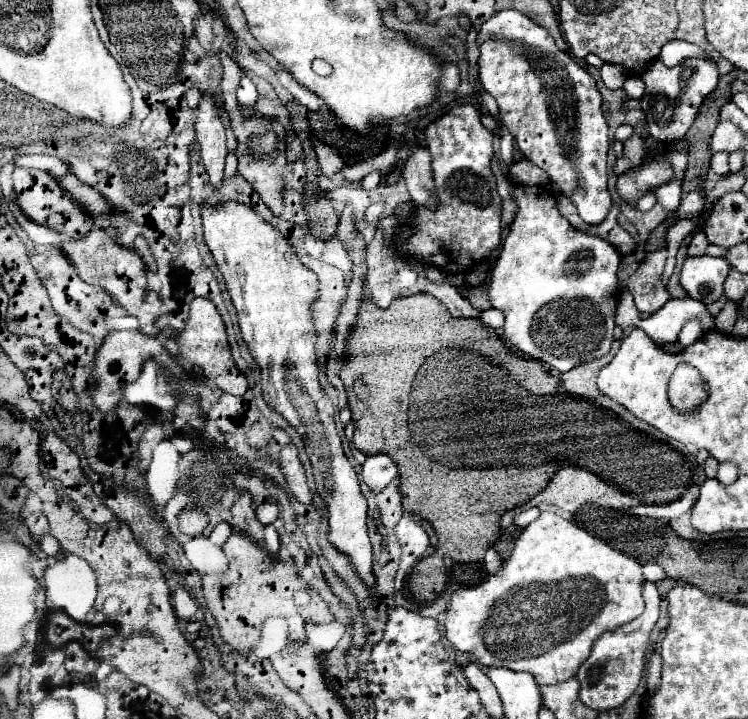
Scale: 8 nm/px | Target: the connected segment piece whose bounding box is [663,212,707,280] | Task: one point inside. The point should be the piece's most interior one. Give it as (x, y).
(675, 234)

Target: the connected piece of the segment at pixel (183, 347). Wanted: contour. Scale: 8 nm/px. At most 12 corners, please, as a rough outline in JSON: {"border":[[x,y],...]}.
{"border":[[195,298],[179,352],[223,392],[249,380],[231,360],[217,306]]}

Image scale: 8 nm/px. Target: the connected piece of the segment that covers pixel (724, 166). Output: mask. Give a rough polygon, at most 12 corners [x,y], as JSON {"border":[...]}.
{"border":[[727,152],[713,154],[711,170],[729,174]]}

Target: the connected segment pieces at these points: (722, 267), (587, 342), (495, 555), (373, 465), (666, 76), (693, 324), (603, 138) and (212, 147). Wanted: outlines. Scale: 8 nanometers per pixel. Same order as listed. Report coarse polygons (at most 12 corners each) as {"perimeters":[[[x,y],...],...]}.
{"perimeters":[[[685,258],[679,282],[713,304],[731,270],[725,258]],[[539,186],[487,288],[503,340],[569,372],[613,342],[621,254]],[[495,548],[485,554],[485,568],[495,574],[503,566],[503,558]],[[387,454],[367,456],[365,484],[379,492],[397,478],[397,464]],[[661,58],[643,70],[641,108],[649,134],[681,140],[719,70],[685,58]],[[691,320],[678,337],[681,346],[693,344],[701,334],[699,322]],[[517,10],[477,32],[479,80],[527,160],[607,218],[595,80]],[[203,94],[195,124],[201,160],[219,186],[225,126],[215,100]]]}

